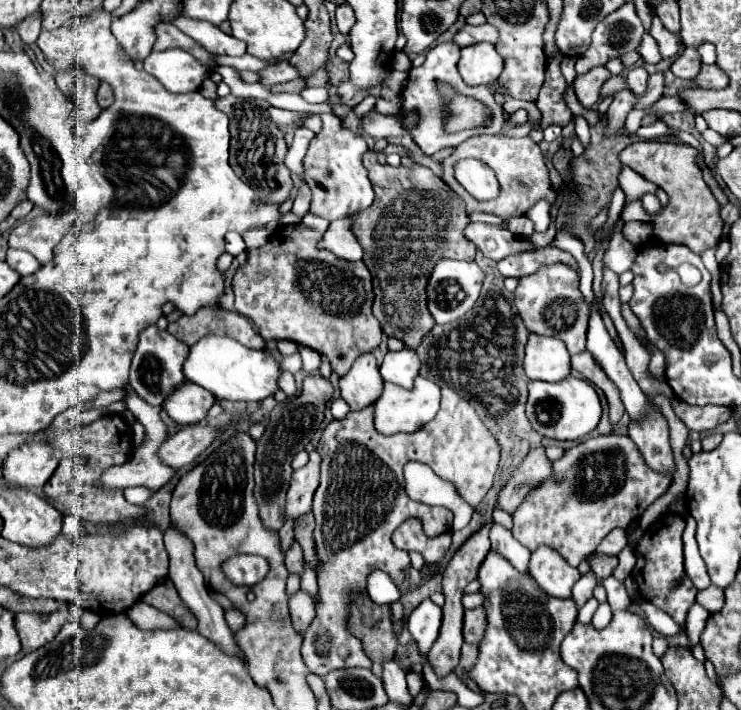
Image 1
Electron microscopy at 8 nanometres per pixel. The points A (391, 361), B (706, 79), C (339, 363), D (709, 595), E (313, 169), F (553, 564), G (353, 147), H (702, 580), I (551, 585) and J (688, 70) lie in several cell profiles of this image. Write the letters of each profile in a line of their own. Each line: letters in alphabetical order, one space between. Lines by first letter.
A
B
C
D
E G
F I
H
J

